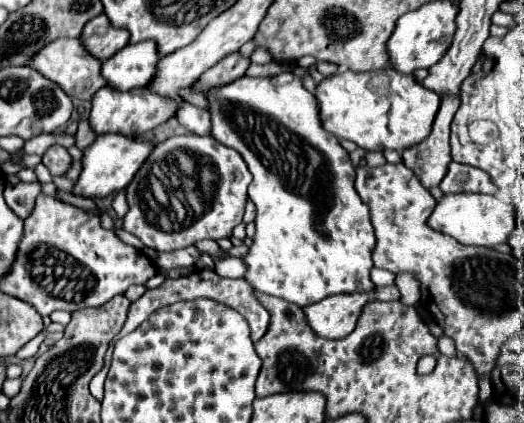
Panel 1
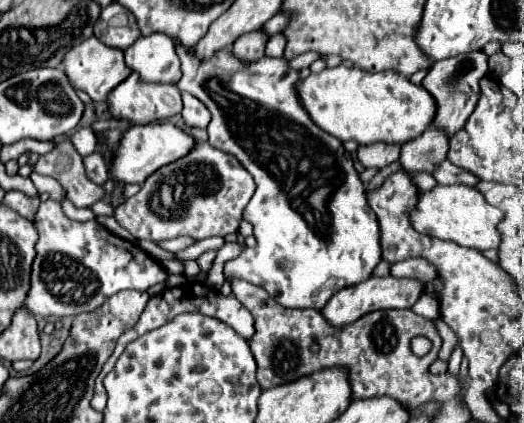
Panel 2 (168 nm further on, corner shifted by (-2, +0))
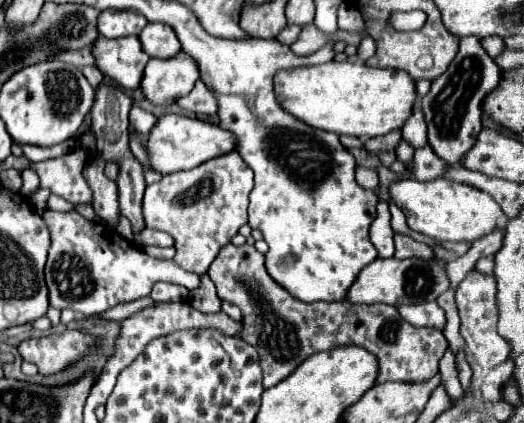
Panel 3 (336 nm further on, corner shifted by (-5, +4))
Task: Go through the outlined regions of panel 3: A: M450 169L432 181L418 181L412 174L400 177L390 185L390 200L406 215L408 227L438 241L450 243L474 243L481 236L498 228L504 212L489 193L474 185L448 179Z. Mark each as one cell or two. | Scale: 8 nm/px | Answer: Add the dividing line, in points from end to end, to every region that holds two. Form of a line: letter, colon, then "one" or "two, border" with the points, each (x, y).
A: one

